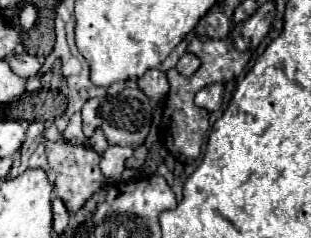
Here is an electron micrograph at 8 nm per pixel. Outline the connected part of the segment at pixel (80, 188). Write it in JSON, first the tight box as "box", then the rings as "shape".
{"box":[45,140,103,214],"shape":[[[65,140],[45,142],[45,152],[47,152],[47,160],[51,166],[51,174],[53,174],[55,194],[65,202],[67,210],[75,214],[91,198],[91,194],[97,192],[101,186],[101,180],[103,180],[103,172],[99,168],[101,156],[89,146],[75,146]]]}

